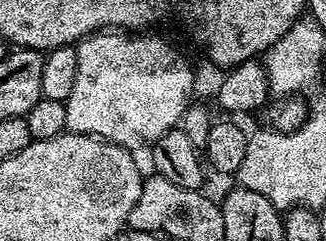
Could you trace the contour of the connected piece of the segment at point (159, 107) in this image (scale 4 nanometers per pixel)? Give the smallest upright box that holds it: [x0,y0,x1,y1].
[66,33,194,152]

